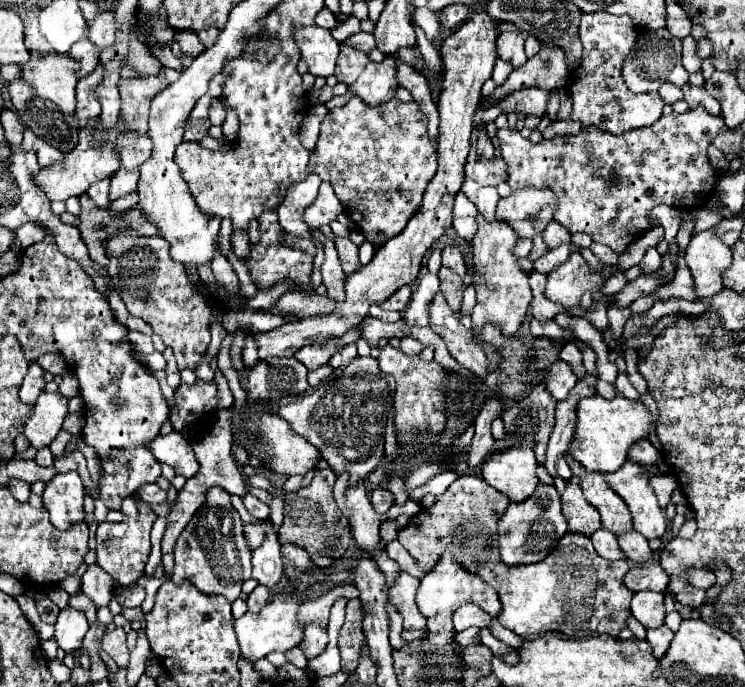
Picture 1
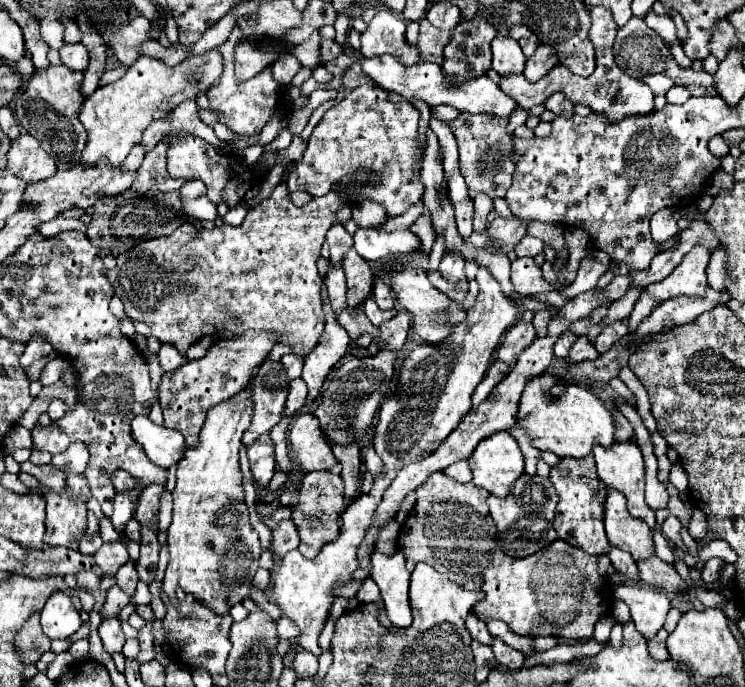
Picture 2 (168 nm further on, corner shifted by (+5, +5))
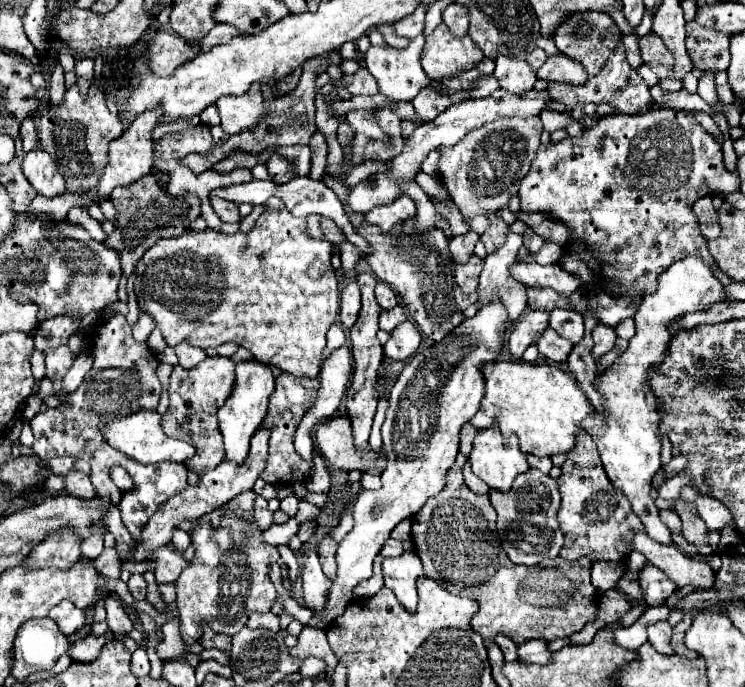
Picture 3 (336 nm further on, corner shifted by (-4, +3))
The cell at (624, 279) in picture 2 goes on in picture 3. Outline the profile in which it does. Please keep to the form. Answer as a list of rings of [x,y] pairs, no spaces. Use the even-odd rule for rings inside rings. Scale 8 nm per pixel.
[[[584,317],[584,325],[586,325],[586,333],[582,337],[580,343],[574,345],[570,357],[568,357],[568,367],[574,373],[580,389],[584,391],[584,395],[590,399],[590,403],[600,409],[600,393],[596,393],[594,387],[594,379],[596,379],[596,359],[592,357],[592,329],[594,325],[598,325],[598,319],[594,317]]]

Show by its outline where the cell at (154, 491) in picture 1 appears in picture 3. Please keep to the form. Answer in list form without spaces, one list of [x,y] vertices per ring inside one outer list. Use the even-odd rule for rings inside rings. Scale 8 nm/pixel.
[[[120,465],[112,467],[112,471],[110,471],[110,477],[112,477],[114,485],[116,485],[120,491],[128,491],[128,489],[134,485],[132,477],[128,475],[128,471],[126,471],[124,467],[120,467]]]

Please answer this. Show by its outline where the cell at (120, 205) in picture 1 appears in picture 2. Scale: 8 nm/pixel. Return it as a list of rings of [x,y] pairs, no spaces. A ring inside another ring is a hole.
[[[163,143],[155,147],[155,151],[145,153],[145,159],[141,167],[137,169],[137,177],[131,185],[133,191],[137,193],[147,193],[147,191],[177,191],[185,181],[171,179],[165,169],[165,149]]]

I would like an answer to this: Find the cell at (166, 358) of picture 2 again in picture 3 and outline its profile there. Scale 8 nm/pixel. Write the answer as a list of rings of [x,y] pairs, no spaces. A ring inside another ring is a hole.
[[[182,341],[180,345],[176,345],[174,349],[176,349],[176,355],[178,355],[180,365],[182,365],[184,369],[192,369],[192,367],[196,367],[200,361],[206,359],[206,353],[204,353],[200,347],[194,347],[194,345],[186,343],[186,341]]]

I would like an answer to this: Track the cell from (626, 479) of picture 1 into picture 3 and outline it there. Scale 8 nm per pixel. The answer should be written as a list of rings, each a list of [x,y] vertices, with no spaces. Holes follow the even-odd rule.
[[[688,257],[686,261],[678,261],[668,271],[658,277],[658,291],[654,295],[644,297],[642,305],[638,307],[634,321],[636,321],[636,335],[630,339],[628,349],[616,359],[612,367],[600,373],[594,381],[596,391],[602,395],[602,405],[606,413],[594,413],[582,421],[582,429],[592,435],[602,465],[610,483],[620,489],[630,505],[632,511],[644,523],[644,531],[650,539],[672,545],[672,535],[668,527],[660,521],[658,507],[650,497],[650,479],[654,473],[660,471],[660,431],[658,431],[658,399],[652,393],[648,381],[652,369],[662,363],[670,347],[670,327],[676,319],[684,317],[686,313],[706,311],[714,303],[724,301],[724,285],[712,275],[712,271],[700,261],[700,257]]]

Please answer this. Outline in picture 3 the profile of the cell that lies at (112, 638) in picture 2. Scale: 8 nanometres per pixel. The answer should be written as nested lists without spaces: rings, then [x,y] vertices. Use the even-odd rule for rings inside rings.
[[[106,597],[106,599],[104,599],[104,603],[106,603],[106,611],[108,611],[106,623],[108,623],[110,631],[126,635],[126,633],[132,629],[132,625],[134,625],[134,623],[132,623],[132,619],[126,615],[122,601],[120,601],[120,599],[116,599],[116,597]]]

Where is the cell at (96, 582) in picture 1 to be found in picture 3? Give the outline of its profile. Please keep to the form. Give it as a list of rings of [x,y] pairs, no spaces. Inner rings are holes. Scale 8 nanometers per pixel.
[[[258,429],[250,441],[250,451],[244,463],[232,463],[232,461],[222,461],[216,469],[208,471],[204,477],[198,479],[196,487],[186,487],[182,493],[178,493],[176,497],[172,497],[168,503],[164,503],[148,521],[148,527],[144,527],[142,537],[144,541],[136,543],[136,549],[132,551],[132,559],[138,563],[142,559],[146,559],[148,553],[152,553],[154,549],[166,545],[172,537],[172,531],[182,523],[182,521],[196,521],[202,515],[220,509],[224,503],[228,503],[230,499],[234,499],[236,495],[250,491],[254,487],[254,481],[260,477],[260,473],[264,471],[266,465],[266,455],[268,455],[268,429]]]

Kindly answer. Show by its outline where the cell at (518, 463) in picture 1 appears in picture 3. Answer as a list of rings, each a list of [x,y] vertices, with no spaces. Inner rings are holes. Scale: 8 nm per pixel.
[[[496,423],[476,435],[468,461],[472,463],[472,471],[476,477],[488,483],[490,489],[502,493],[512,487],[516,475],[530,469],[526,463],[526,455],[518,445],[502,443],[502,433]]]

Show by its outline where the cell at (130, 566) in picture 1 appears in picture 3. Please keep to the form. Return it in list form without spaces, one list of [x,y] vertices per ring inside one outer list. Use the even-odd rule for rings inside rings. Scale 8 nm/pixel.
[[[92,535],[90,539],[82,541],[82,555],[90,557],[90,559],[96,559],[102,553],[102,549],[104,549],[102,535]]]

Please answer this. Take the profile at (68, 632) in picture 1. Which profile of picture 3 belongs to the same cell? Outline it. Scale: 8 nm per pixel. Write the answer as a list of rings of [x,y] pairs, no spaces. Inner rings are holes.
[[[60,601],[48,613],[48,617],[58,625],[58,629],[68,637],[84,625],[84,611],[76,609],[70,601]]]

